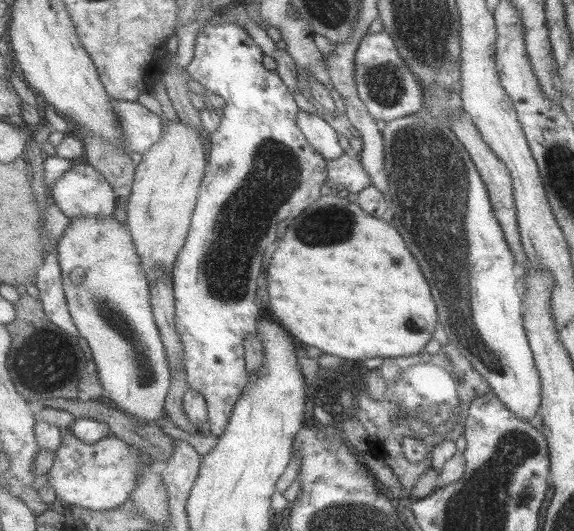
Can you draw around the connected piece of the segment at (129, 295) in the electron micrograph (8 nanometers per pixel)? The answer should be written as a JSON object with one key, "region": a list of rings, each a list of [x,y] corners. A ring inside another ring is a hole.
{"region":[[[114,216],[75,217],[59,239],[58,253],[73,321],[89,344],[109,400],[123,412],[139,420],[160,424],[168,418],[166,398],[170,393],[173,374],[166,355],[166,346],[154,317],[151,284],[142,267],[142,258],[130,228]]]}

